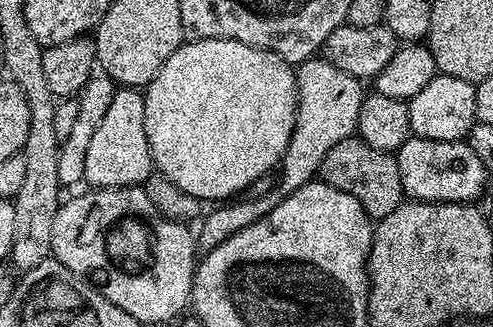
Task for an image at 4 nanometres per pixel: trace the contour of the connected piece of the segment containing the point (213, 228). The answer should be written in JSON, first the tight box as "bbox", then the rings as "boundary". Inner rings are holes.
{"bbox":[197,57,365,252],"boundary":[[[312,57],[304,63],[298,64],[295,77],[295,89],[299,96],[299,103],[295,106],[295,124],[293,133],[289,137],[289,145],[283,154],[283,161],[277,171],[277,185],[265,197],[243,197],[238,201],[228,202],[226,205],[215,207],[202,216],[197,227],[197,243],[204,252],[212,251],[221,241],[229,241],[233,233],[241,233],[253,221],[261,221],[289,193],[297,193],[306,183],[312,182],[318,176],[321,161],[329,154],[333,145],[352,138],[359,126],[361,101],[365,94],[364,84],[354,79],[345,69],[337,69],[326,57]]]}

